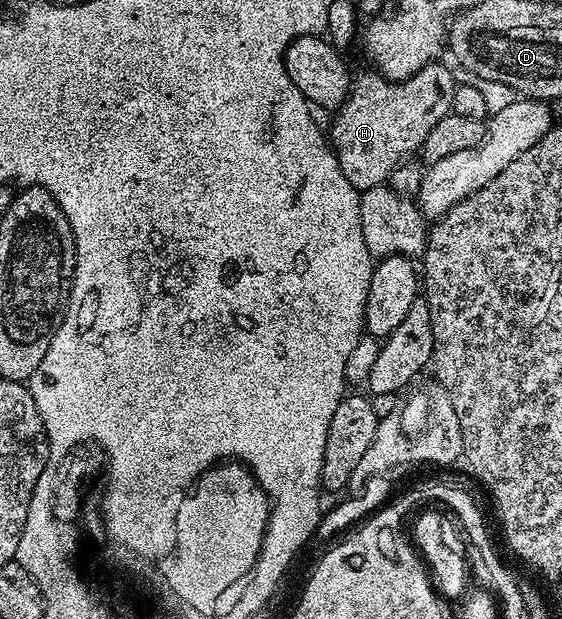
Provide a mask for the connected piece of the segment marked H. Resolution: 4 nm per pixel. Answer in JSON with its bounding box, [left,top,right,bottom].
[331,63,455,190]

